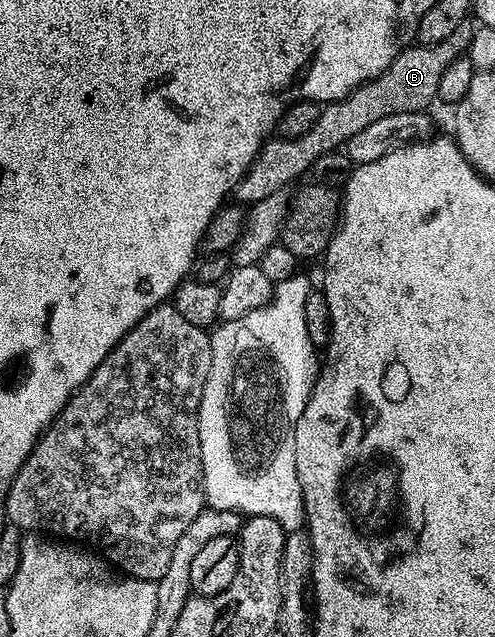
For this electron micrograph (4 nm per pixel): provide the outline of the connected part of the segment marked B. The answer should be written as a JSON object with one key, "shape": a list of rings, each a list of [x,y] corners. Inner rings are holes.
{"shape":[[[471,21],[460,22],[446,40],[433,46],[409,45],[392,61],[390,68],[382,72],[374,80],[363,82],[358,88],[350,91],[339,102],[327,103],[321,109],[318,120],[310,132],[302,132],[297,138],[281,138],[272,136],[265,141],[258,156],[248,165],[248,171],[236,185],[234,198],[237,203],[251,204],[258,200],[266,200],[274,192],[288,188],[295,178],[309,173],[312,165],[324,153],[339,151],[354,136],[354,132],[362,132],[362,128],[374,124],[374,120],[382,120],[398,112],[424,112],[434,102],[438,92],[438,80],[446,67],[454,60],[465,57],[472,39],[474,26]]]}

